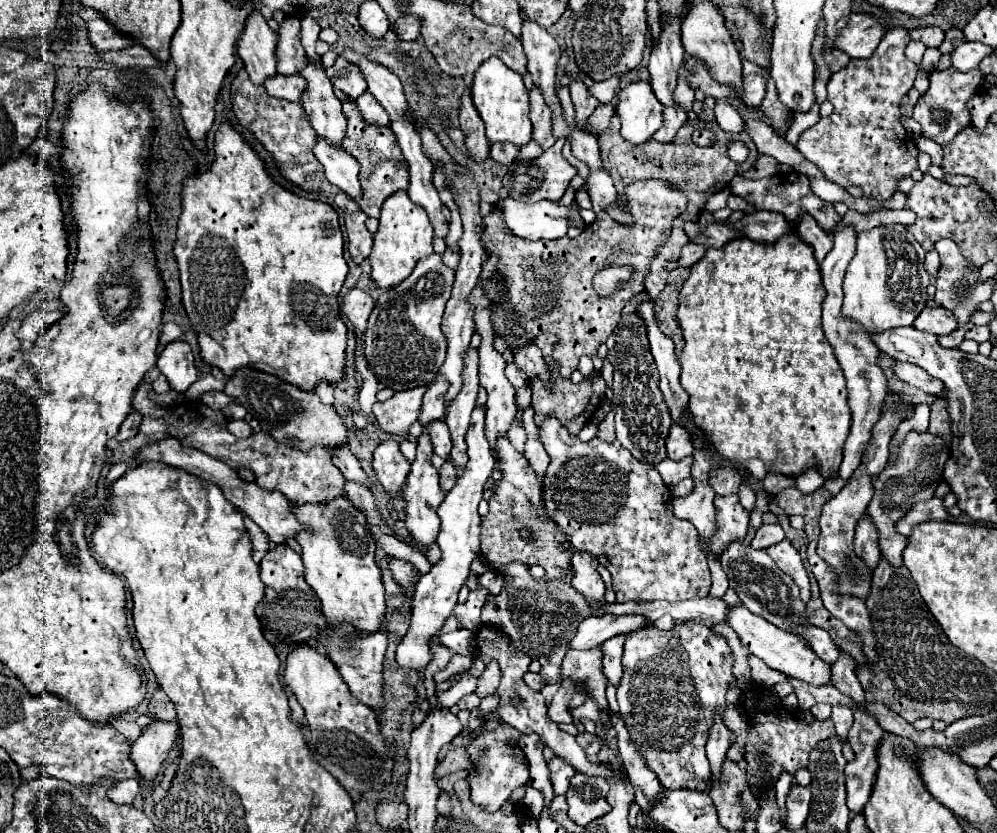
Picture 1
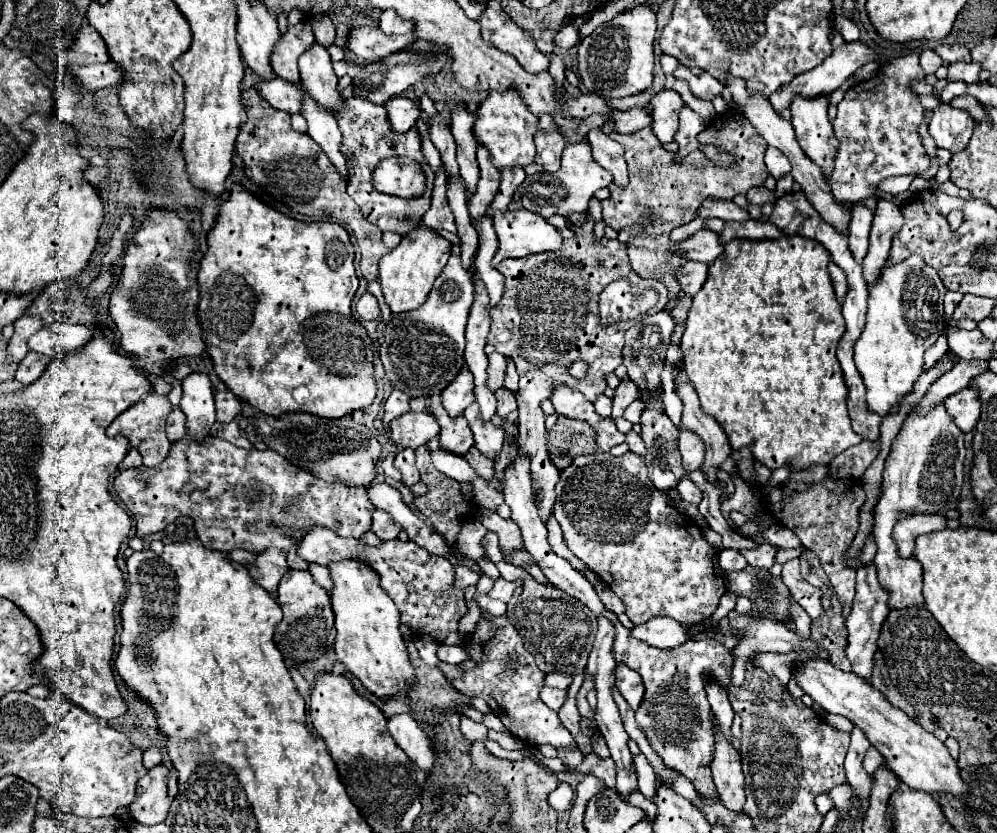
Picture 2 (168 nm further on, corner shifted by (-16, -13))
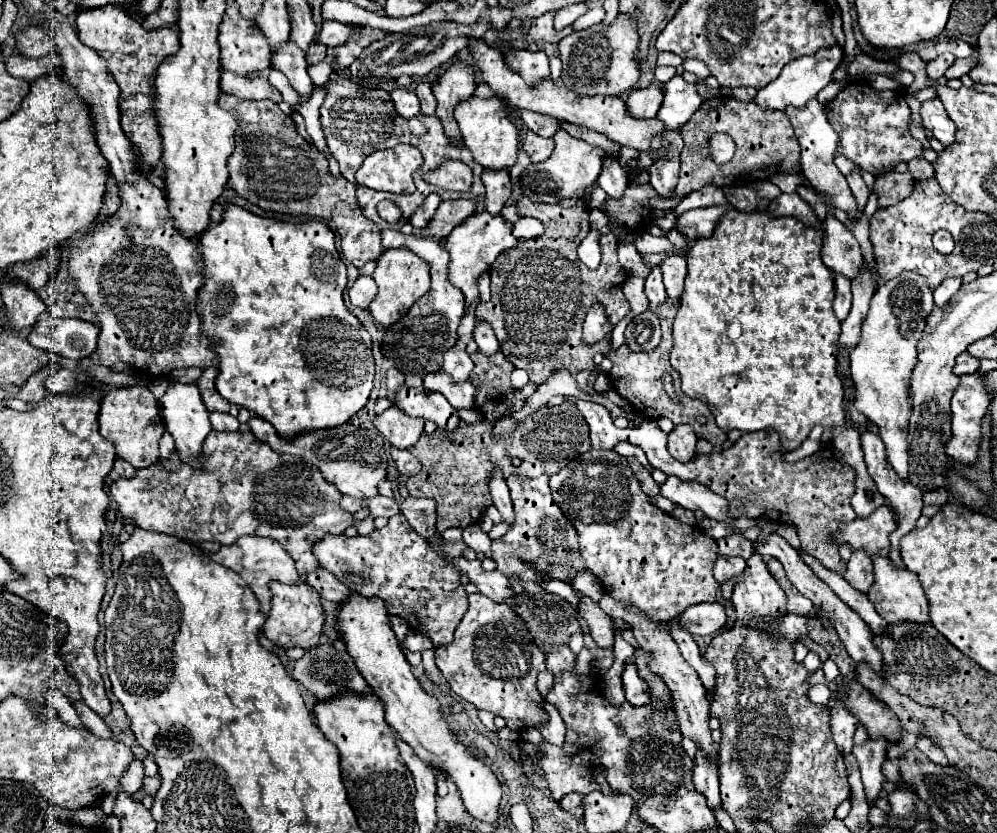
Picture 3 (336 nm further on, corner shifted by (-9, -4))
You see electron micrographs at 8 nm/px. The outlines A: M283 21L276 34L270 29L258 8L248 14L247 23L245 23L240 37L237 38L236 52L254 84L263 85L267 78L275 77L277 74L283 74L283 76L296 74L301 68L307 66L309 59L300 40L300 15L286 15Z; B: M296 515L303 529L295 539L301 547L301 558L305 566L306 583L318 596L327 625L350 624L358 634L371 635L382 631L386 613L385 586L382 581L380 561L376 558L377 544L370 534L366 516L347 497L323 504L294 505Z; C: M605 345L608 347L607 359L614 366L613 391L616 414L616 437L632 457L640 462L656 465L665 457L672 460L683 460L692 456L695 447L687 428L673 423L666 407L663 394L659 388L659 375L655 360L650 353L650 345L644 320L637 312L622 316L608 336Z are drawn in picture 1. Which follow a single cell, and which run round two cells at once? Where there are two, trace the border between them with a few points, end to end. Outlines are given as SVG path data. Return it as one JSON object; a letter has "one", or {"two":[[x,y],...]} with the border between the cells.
{"A":{"two":[[277,34],[274,51],[275,71],[277,73]]},"B":"one","C":{"two":[[672,422],[664,440],[667,456]]}}

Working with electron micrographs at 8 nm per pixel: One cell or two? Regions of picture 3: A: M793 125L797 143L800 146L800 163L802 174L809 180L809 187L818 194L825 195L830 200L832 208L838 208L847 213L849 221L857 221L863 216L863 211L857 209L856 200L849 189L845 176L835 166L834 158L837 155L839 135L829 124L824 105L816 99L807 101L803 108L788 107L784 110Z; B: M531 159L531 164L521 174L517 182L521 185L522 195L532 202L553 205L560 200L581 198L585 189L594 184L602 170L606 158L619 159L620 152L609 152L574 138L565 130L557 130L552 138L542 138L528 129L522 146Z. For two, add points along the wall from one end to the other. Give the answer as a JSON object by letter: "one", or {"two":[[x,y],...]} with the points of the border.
{"A":"one","B":{"two":[[552,138],[553,148],[550,155],[543,161],[531,163]]}}

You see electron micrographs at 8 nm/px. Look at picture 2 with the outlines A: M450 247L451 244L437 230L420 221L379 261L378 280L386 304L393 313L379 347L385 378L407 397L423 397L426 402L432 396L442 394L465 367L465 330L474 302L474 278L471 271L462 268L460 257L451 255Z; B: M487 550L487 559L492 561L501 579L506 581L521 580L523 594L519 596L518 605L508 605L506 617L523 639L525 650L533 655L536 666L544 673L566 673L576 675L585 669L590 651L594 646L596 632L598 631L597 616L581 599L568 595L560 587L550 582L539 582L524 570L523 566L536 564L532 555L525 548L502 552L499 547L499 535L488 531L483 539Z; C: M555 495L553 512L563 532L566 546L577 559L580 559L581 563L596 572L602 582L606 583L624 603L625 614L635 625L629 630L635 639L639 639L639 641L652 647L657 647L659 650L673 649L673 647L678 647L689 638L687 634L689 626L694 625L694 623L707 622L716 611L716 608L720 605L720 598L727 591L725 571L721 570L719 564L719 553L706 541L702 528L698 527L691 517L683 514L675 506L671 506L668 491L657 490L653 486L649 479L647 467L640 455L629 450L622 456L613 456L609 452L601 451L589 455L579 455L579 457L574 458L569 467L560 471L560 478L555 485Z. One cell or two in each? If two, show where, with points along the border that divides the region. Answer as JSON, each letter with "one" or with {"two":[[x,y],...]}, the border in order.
{"A":{"two":[[451,255],[435,277],[424,301],[413,309],[393,314]]},"B":{"two":[[503,552],[502,555],[508,562],[522,566]]},"C":{"two":[[635,626],[657,615],[674,618],[688,626]]}}

